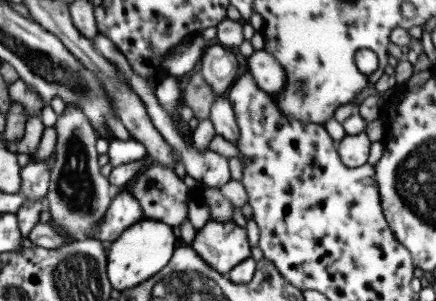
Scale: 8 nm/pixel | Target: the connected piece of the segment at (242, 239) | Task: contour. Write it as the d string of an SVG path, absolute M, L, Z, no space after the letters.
M209 219L201 230L196 230L189 246L205 263L224 276L252 256L246 230L233 221L219 223Z

